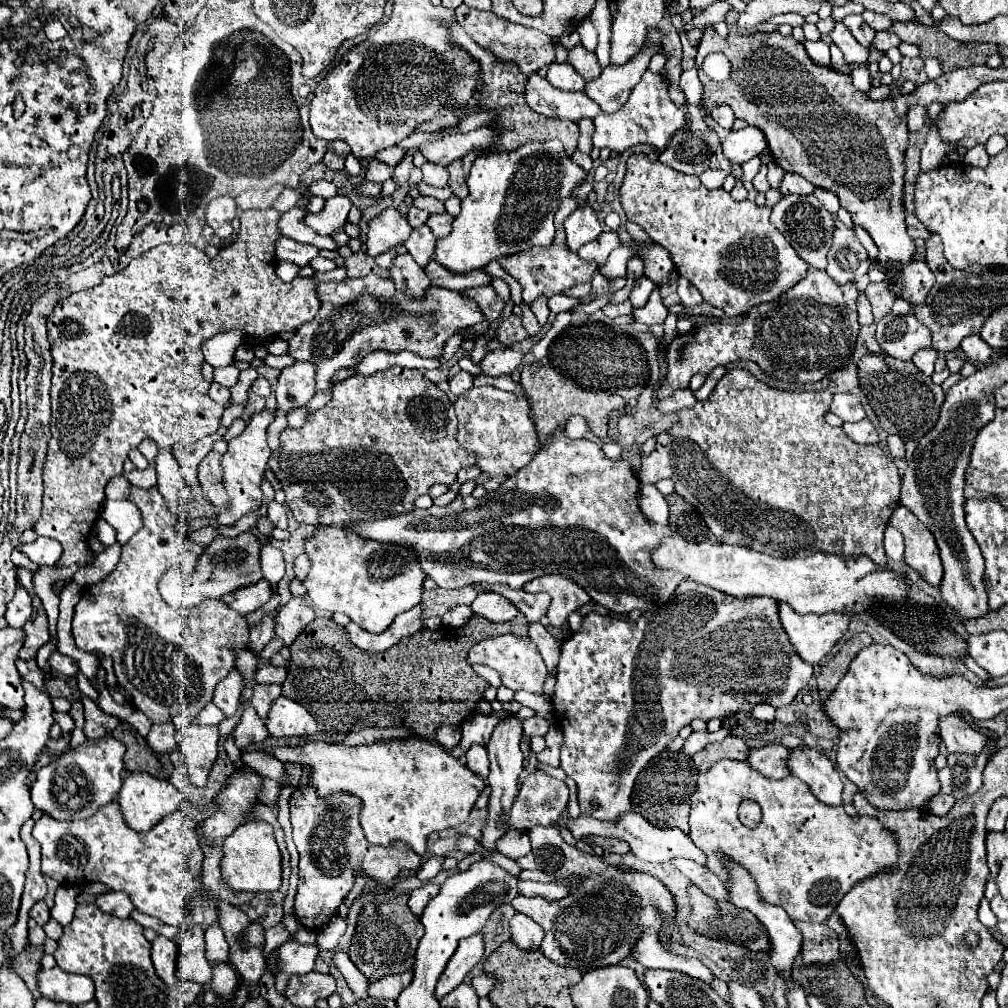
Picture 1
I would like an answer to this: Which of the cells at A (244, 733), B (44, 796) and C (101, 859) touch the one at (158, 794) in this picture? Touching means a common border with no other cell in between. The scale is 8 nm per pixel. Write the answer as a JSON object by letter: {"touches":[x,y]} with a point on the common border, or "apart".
{"A":"apart","B":{"touches":[120,785]},"C":{"touches":[140,831]}}

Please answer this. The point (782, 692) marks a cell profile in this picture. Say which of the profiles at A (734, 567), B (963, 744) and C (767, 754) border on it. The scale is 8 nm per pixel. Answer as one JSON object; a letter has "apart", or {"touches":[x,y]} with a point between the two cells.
{"A":{"touches":[730,593]},"B":"apart","C":"apart"}

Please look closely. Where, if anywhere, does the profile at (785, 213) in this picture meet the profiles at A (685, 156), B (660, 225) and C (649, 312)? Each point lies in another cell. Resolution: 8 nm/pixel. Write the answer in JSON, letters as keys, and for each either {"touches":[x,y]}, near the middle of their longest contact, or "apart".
{"A":"apart","B":{"touches":[786,239]},"C":"apart"}

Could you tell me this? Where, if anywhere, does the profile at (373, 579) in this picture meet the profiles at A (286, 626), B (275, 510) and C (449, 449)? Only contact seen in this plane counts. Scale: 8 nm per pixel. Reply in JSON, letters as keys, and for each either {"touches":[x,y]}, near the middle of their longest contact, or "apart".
{"A":{"touches":[309,603]},"B":"apart","C":{"touches":[329,525]}}

